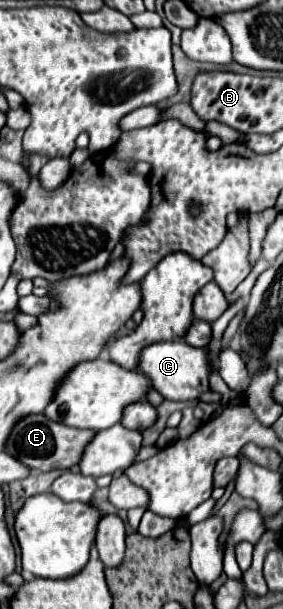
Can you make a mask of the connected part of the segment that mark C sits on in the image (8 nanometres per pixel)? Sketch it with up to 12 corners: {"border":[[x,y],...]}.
{"border":[[183,340],[143,348],[137,370],[167,400],[209,390],[209,356]]}

